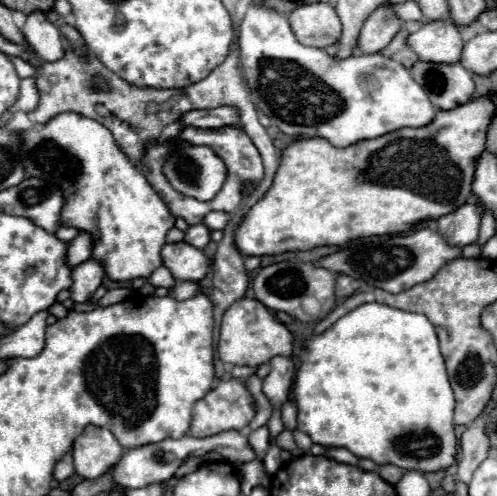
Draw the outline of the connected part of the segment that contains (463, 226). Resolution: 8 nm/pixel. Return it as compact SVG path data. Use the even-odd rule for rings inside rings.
M466 202L450 214L438 218L438 232L454 246L466 246L478 240L480 210L474 202Z

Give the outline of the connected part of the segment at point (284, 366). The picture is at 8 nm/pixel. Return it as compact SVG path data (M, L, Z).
M274 356L270 360L270 374L262 380L262 392L270 400L274 412L280 410L280 406L288 400L292 382L294 382L294 364L290 358Z

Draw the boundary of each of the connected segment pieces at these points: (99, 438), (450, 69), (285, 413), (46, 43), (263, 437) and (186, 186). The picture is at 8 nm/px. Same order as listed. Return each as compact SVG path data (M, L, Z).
M88 426L72 446L76 474L92 480L100 478L116 464L116 460L120 460L122 452L124 448L108 428Z
M418 60L410 74L440 110L452 110L474 96L472 74L462 64L428 64Z
M292 400L282 406L282 424L288 430L296 428L296 404Z
M36 10L36 12L28 14L26 22L22 26L22 34L42 60L54 62L54 60L60 60L64 56L62 34L60 34L58 26L48 22L44 12Z
M262 426L262 428L254 430L254 432L248 436L250 446L256 450L256 454L258 454L260 460L266 456L266 450L268 450L268 446L270 446L268 438L270 438L270 434L268 434L268 426Z
M178 142L164 164L164 174L178 192L192 196L196 200L210 200L218 194L226 180L226 166L208 146L190 146L186 142Z

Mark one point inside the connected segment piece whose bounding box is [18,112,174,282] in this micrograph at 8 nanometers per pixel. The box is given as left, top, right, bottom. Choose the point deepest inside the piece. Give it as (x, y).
(105, 195)

